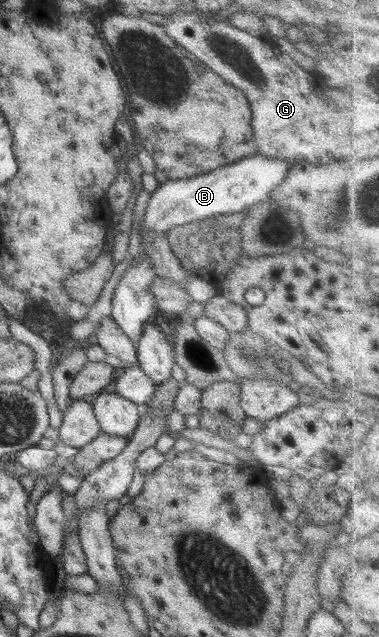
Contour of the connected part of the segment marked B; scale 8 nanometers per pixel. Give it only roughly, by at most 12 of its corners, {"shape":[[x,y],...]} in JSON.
{"shape":[[264,155],[167,180],[148,236],[266,202],[290,165]]}

